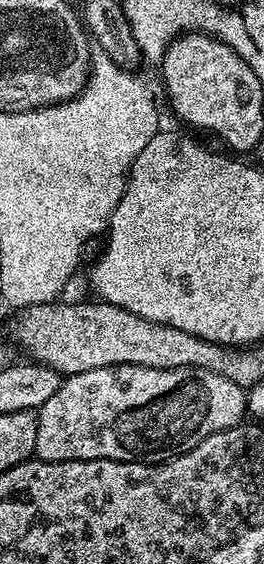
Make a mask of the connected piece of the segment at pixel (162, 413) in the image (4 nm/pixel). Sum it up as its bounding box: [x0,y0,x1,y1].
[34,365,248,462]

